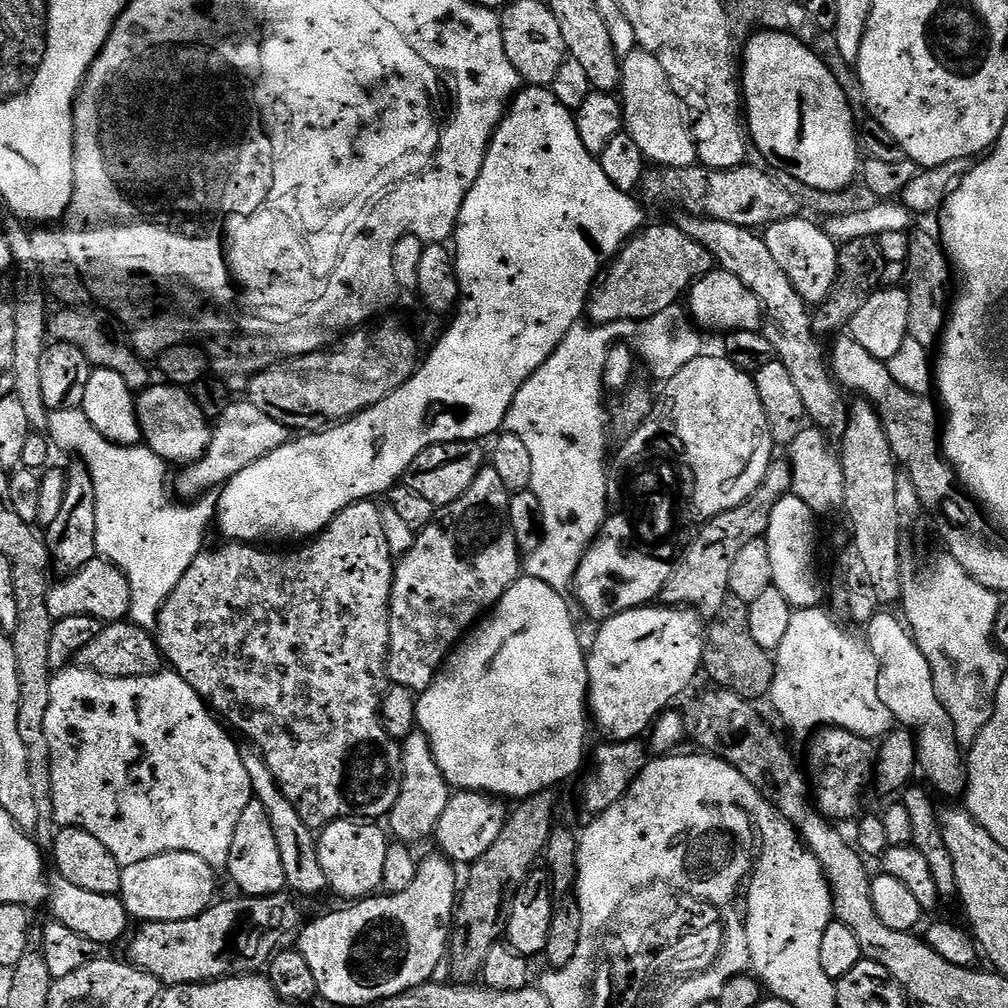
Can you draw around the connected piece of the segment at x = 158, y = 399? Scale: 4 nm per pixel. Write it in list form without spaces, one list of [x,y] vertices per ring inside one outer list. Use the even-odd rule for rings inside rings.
[[[167,382],[159,383],[153,383],[135,397],[136,417],[140,423],[143,443],[169,465],[193,464],[204,457],[212,441],[209,417],[202,414],[200,407],[185,389]]]

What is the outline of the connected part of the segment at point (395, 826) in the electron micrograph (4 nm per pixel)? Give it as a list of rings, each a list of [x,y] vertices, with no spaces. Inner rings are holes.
[[[419,730],[411,732],[402,742],[400,753],[402,754],[400,797],[388,813],[386,824],[389,824],[387,827],[397,841],[412,846],[415,845],[415,840],[424,840],[427,836],[429,839],[435,833],[438,818],[442,818],[442,810],[446,810],[450,785],[434,758],[432,747],[424,732]]]

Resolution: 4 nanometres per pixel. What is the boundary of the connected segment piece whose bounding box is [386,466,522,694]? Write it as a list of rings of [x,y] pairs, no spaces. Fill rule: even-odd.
[[[491,466],[484,467],[478,474],[478,478],[474,478],[470,490],[466,490],[466,494],[462,494],[462,498],[458,498],[458,502],[447,504],[446,507],[439,509],[436,517],[427,526],[416,532],[416,541],[412,543],[406,555],[399,557],[392,574],[392,597],[388,607],[390,642],[388,643],[388,670],[386,676],[392,684],[408,688],[411,692],[417,694],[425,692],[430,686],[432,679],[435,678],[436,673],[439,672],[440,665],[447,660],[449,652],[464,639],[469,629],[485,613],[495,608],[497,602],[502,598],[502,594],[506,594],[506,590],[510,590],[510,586],[514,586],[514,582],[520,579],[522,575],[522,553],[518,542],[514,538],[514,530],[510,522],[510,514],[508,513],[509,499],[508,487],[502,482],[501,476],[498,475],[498,470],[494,470]]]

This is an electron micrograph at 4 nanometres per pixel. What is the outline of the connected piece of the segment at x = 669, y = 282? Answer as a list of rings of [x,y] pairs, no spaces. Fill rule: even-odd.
[[[675,223],[656,224],[653,228],[645,226],[607,265],[594,298],[589,299],[587,315],[597,324],[654,318],[654,314],[662,314],[662,310],[677,303],[700,277],[713,268],[710,250],[694,242],[694,238],[687,236]]]

